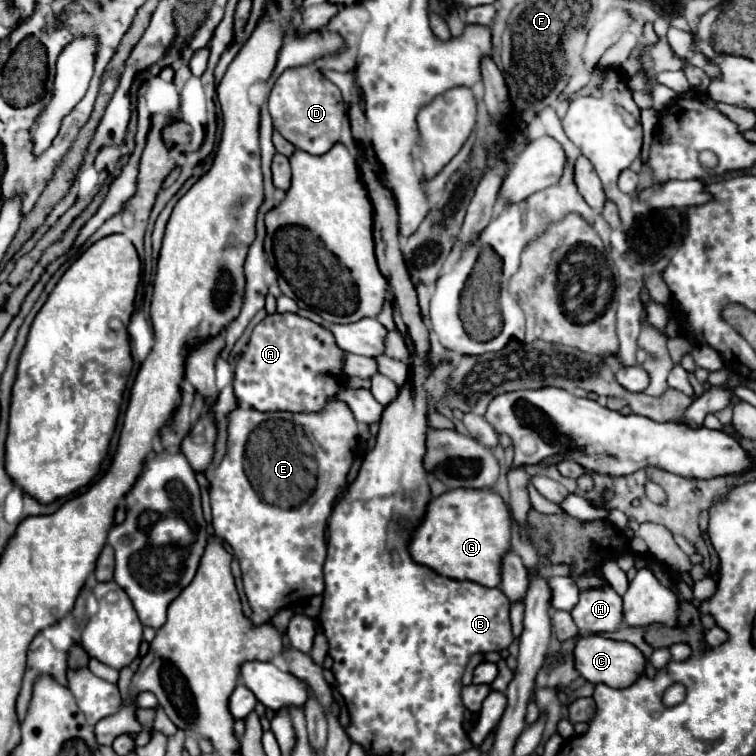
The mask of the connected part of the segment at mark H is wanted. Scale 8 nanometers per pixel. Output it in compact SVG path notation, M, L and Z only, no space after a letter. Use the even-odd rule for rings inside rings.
M590 587L580 593L578 605L572 609L574 623L580 631L612 633L624 625L622 597L610 587Z

